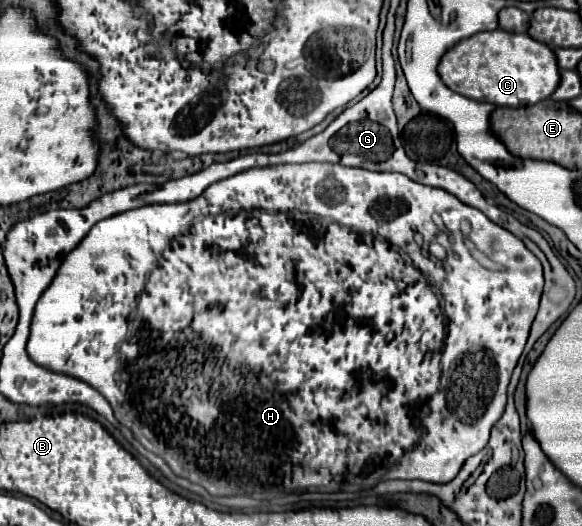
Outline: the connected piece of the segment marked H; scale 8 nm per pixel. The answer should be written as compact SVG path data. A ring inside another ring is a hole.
M324 162L278 164L278 166L268 166L268 168L248 168L232 178L226 178L206 188L204 190L204 216L196 212L196 204L192 202L148 204L142 208L134 208L134 210L110 216L102 220L100 224L96 224L88 232L88 236L64 258L56 278L46 288L46 292L40 296L36 310L34 310L32 326L30 326L30 338L26 344L26 352L42 368L78 378L90 384L92 388L96 388L110 402L116 420L122 426L130 428L134 438L146 450L160 456L172 468L176 476L182 476L194 484L204 486L212 496L234 496L242 492L248 496L264 496L256 500L272 500L284 494L304 492L310 488L326 488L330 492L338 492L338 490L360 492L366 488L374 488L384 478L386 472L388 472L388 480L426 480L434 484L446 484L448 480L456 478L456 472L460 472L468 456L474 456L488 444L490 430L504 412L506 386L510 382L512 370L528 340L530 326L538 312L542 288L544 288L542 264L524 246L524 242L516 238L512 232L504 230L502 226L490 222L480 210L462 204L456 196L448 194L446 190L418 184L404 174L388 174L388 172L382 174L382 172L362 170L362 168L348 168L340 164L324 164ZM390 232L406 232L402 233L404 242L401 246L399 245L399 248L396 248L398 245L392 244L390 240L384 240L384 234L390 234ZM416 233L423 238L421 248L425 256L430 256L429 243L438 242L438 234L439 243L447 252L443 263L444 280L440 282L442 296L446 300L444 310L440 308L440 300L432 284L428 282L428 278L414 266L410 256L402 256L402 250L406 246L413 248L410 245L415 244ZM465 239L474 239L477 249L475 252L469 252ZM436 352L444 352L442 360L436 360ZM196 380L204 384L202 450L200 450L200 426L196 424L196 420L192 420L192 416L188 416L188 408L192 408L192 404L184 404L184 392L192 396L192 392L196 392ZM428 396L432 396L430 410L428 410ZM410 448L412 452L404 456L404 452Z

